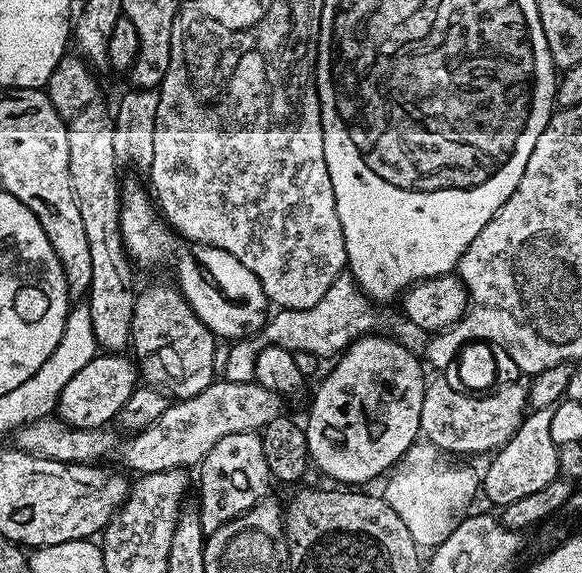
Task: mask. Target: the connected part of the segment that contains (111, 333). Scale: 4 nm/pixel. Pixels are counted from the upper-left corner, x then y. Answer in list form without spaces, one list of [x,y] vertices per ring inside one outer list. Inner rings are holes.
[[[64,55],[59,60],[45,92],[57,115],[61,115],[69,135],[69,179],[73,183],[73,195],[77,199],[93,262],[93,279],[85,298],[89,317],[93,319],[93,335],[100,350],[122,354],[131,344],[137,284],[131,271],[133,262],[123,247],[123,193],[119,189],[121,166],[114,151],[115,122],[112,110],[107,110],[107,101],[99,90],[99,81],[91,74],[92,66],[82,56],[71,56]]]

